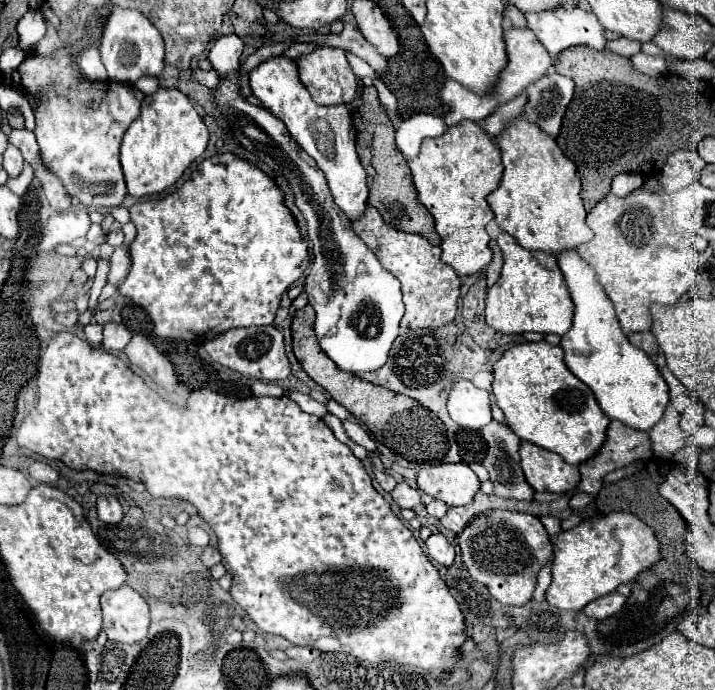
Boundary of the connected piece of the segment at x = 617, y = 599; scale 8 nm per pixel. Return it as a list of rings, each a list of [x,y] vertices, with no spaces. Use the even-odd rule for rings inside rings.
[[[609,593],[609,595],[603,595],[595,601],[591,601],[583,611],[589,615],[589,617],[595,617],[595,619],[605,619],[605,617],[611,617],[615,615],[625,603],[625,597],[621,593]]]

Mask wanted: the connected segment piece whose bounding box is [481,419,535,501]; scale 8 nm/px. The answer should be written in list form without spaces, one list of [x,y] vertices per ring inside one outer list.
[[[491,421],[481,429],[487,441],[487,455],[483,459],[485,469],[491,475],[495,485],[497,497],[511,497],[511,499],[525,499],[533,501],[535,491],[525,481],[525,475],[519,465],[519,443],[521,439],[499,421]]]

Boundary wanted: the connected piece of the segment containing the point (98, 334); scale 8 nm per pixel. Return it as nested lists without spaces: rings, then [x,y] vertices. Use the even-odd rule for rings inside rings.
[[[89,323],[89,325],[83,327],[83,333],[85,333],[85,337],[87,337],[89,343],[93,343],[93,345],[101,345],[101,339],[103,339],[103,327],[101,327],[101,325],[97,325],[97,323]]]

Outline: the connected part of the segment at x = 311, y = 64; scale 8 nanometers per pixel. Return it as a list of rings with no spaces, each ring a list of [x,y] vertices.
[[[321,47],[307,55],[301,55],[297,59],[297,69],[299,69],[299,81],[311,93],[313,101],[319,105],[331,107],[331,105],[349,103],[349,101],[353,101],[353,97],[357,93],[357,79],[355,79],[355,73],[353,73],[343,49]]]

